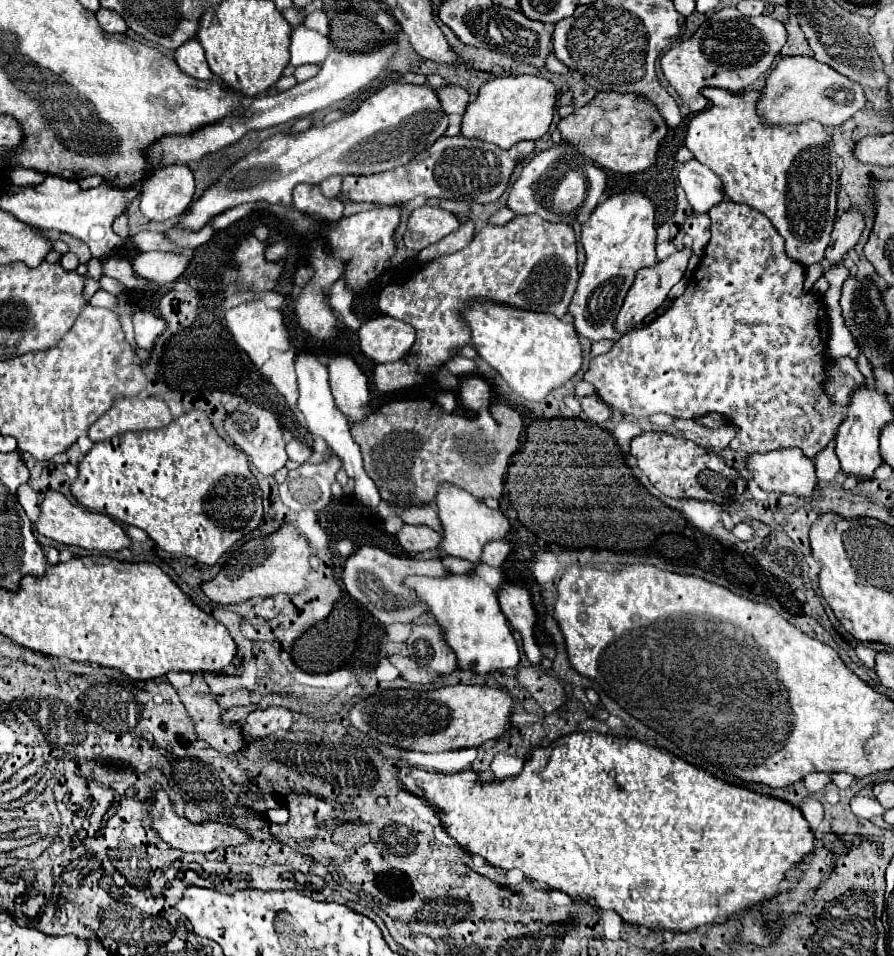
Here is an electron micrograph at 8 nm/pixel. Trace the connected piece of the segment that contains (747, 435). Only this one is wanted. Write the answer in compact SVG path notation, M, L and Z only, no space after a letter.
M719 203L709 211L709 217L711 217L711 241L705 249L705 255L703 255L697 271L691 277L685 293L681 297L677 297L673 301L673 305L663 315L659 315L655 321L623 335L609 353L593 357L589 363L589 369L585 371L585 381L589 381L597 389L597 395L611 409L619 411L621 415L641 419L641 417L649 417L653 413L665 413L665 415L671 415L677 419L697 419L703 413L721 413L727 419L727 423L731 423L731 427L735 427L735 431L737 431L737 435L729 443L729 447L733 451L739 451L743 455L753 455L753 453L765 453L765 451L783 449L783 447L797 447L809 459L813 459L821 449L825 449L835 439L835 433L839 429L841 421L845 419L845 413L831 411L833 399L829 399L829 395L825 395L825 365L827 365L825 347L829 341L829 319L827 319L825 303L817 293L805 291L805 287L803 287L805 267L801 267L799 263L793 263L793 259L789 259L785 255L783 239L781 239L781 235L777 235L775 227L769 223L769 219L765 219L765 215L761 215L759 211L755 211L753 207L743 205L743 203Z

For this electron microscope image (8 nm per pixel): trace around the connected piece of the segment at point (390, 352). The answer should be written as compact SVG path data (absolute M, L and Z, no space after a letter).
M381 315L361 325L359 347L375 363L403 359L415 343L415 329L399 319Z

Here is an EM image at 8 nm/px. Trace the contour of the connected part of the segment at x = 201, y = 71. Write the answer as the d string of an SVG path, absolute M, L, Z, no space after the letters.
M191 39L177 49L175 61L183 73L187 73L195 79L211 79L213 77L209 65L207 65L207 59L205 59L205 51L197 39Z

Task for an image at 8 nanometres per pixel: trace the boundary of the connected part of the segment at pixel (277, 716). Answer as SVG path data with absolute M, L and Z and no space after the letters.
M269 707L265 711L253 711L247 715L245 723L249 727L241 725L241 733L247 735L247 739L263 739L279 729L289 729L293 723L293 713L281 707Z

